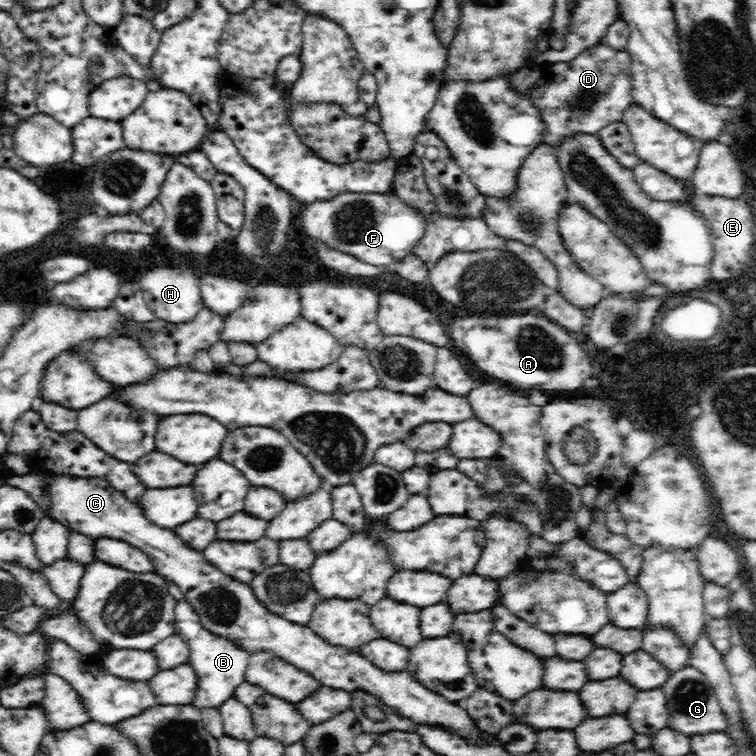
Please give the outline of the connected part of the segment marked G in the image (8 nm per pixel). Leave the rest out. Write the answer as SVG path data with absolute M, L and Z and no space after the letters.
M689 665L672 673L670 680L664 683L661 689L666 695L669 708L668 727L679 730L690 737L708 732L720 732L728 727L733 727L725 709L721 707L721 701L718 700L712 685L706 676L696 668Z

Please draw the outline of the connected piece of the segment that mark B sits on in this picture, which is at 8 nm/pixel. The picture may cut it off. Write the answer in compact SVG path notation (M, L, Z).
M184 599L178 601L174 629L175 634L180 635L190 645L188 662L194 666L194 671L201 678L201 682L198 683L197 698L191 704L199 709L208 708L208 706L219 707L230 696L235 696L236 687L246 678L251 653L242 645L238 645L238 642L204 629L200 616Z

